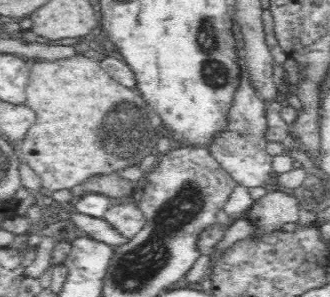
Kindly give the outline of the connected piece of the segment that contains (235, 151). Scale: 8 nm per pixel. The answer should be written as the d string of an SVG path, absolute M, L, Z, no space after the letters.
M241 76L240 85L234 98L233 108L230 110L230 123L228 129L221 134L220 140L209 148L217 159L217 163L225 168L226 172L235 180L235 183L245 188L259 188L267 184L267 180L275 177L273 171L273 156L267 153L265 144L268 133L266 105L257 91L245 77Z

